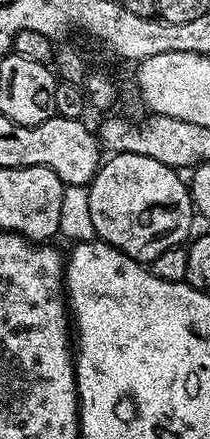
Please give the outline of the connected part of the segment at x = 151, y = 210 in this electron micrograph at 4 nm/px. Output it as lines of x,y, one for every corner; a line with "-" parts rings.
146,154
109,155
87,185
90,219
97,237
141,262
151,262
162,250
183,245
190,236
194,205
189,185
180,176
177,169
146,158

